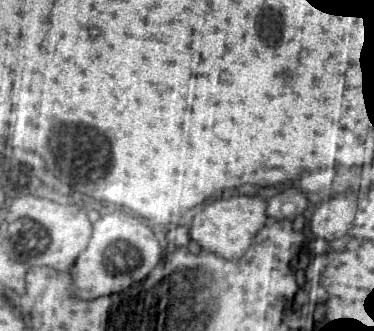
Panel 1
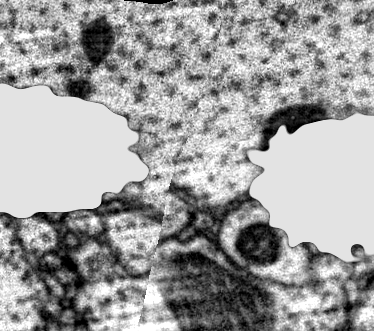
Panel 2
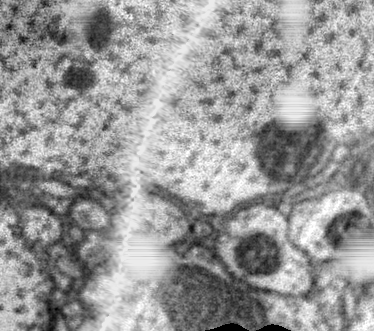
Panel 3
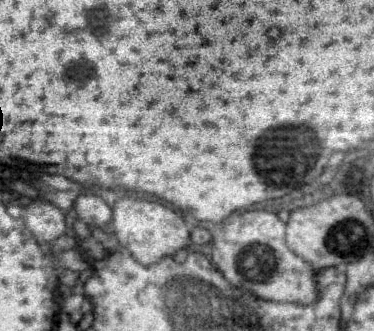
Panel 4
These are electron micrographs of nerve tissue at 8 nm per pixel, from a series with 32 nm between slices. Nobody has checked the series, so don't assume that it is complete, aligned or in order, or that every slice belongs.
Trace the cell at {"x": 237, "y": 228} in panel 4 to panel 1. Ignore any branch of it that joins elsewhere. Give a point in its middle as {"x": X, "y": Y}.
{"x": 121, "y": 251}

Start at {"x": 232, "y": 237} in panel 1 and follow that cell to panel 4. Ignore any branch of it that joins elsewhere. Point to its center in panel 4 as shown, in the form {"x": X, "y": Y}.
{"x": 150, "y": 231}

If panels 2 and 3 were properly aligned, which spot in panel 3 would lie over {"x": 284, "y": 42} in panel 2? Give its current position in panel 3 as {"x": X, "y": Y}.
{"x": 282, "y": 51}

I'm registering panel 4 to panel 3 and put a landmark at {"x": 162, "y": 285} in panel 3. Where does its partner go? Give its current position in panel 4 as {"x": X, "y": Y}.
{"x": 160, "y": 292}

